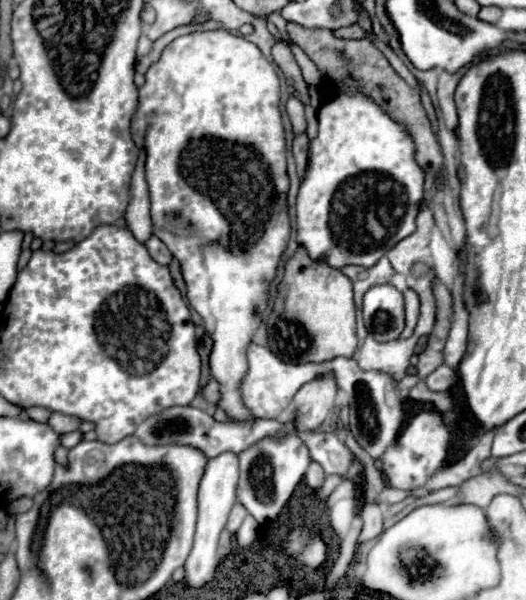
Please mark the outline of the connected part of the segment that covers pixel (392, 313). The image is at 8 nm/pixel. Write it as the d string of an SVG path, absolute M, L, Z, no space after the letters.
M390 284L374 286L364 296L364 324L368 332L380 340L390 342L400 338L404 330L404 296Z

